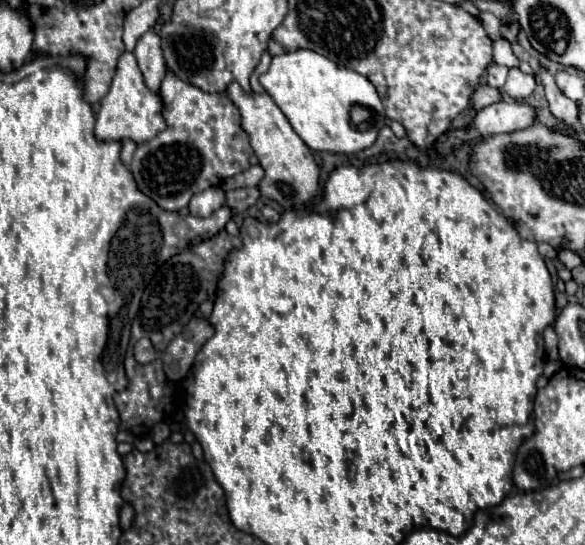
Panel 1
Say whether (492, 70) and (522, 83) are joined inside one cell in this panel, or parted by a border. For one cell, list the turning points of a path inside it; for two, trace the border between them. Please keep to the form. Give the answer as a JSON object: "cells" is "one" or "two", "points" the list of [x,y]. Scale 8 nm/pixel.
{"cells":"two","points":[[502,88],[505,86],[510,68]]}

